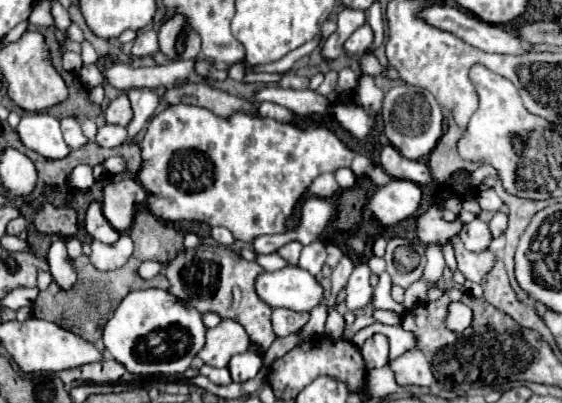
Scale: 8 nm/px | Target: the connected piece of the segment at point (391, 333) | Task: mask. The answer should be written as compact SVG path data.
M372 324L372 326L368 326L368 328L362 330L364 338L368 338L368 336L372 336L376 332L382 332L384 336L388 336L388 340L390 340L390 360L394 360L394 358L398 358L398 356L402 356L402 354L406 354L406 352L410 352L410 350L416 348L414 334L410 334L408 330L402 330L400 326L392 328L392 326Z

